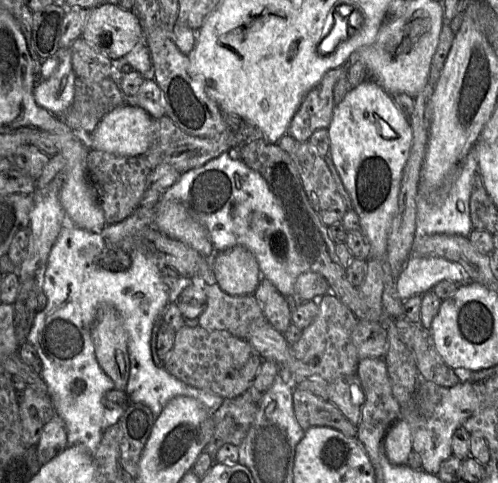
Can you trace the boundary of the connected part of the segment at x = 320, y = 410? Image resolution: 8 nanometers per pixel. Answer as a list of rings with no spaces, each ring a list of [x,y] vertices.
[[[291,381],[294,385],[293,389],[293,408],[296,420],[300,426],[307,430],[313,426],[328,426],[335,428],[346,436],[356,437],[357,426],[354,425],[342,412],[341,410],[334,405],[330,400],[323,399],[312,394],[309,391],[301,390],[295,386],[295,382]]]

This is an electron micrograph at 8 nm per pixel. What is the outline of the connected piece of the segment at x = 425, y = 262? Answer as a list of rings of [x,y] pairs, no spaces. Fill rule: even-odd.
[[[411,255],[397,279],[397,293],[402,301],[413,295],[423,295],[442,280],[464,283],[470,280],[458,263],[436,256]]]

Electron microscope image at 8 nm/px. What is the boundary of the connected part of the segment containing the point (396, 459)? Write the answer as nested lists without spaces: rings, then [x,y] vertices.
[[[399,417],[390,424],[383,438],[383,451],[393,464],[406,464],[412,451],[412,440],[411,429],[405,419]]]

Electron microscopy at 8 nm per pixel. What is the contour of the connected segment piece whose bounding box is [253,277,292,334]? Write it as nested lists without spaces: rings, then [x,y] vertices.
[[[264,277],[253,295],[257,299],[266,321],[283,334],[291,324],[292,304],[290,301]]]

